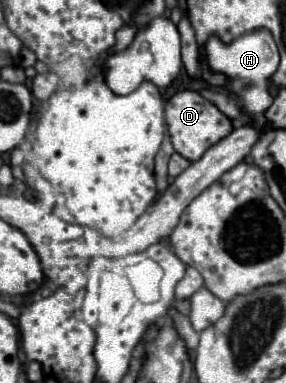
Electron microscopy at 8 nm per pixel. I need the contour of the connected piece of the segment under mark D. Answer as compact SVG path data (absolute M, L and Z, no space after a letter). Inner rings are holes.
M193 90L177 92L175 96L171 96L167 100L165 122L167 122L167 130L169 130L175 152L179 152L183 158L187 158L191 162L199 160L209 146L213 146L215 142L219 142L233 130L231 120L223 112L219 112L219 108L215 104L211 104L199 92L193 92Z

